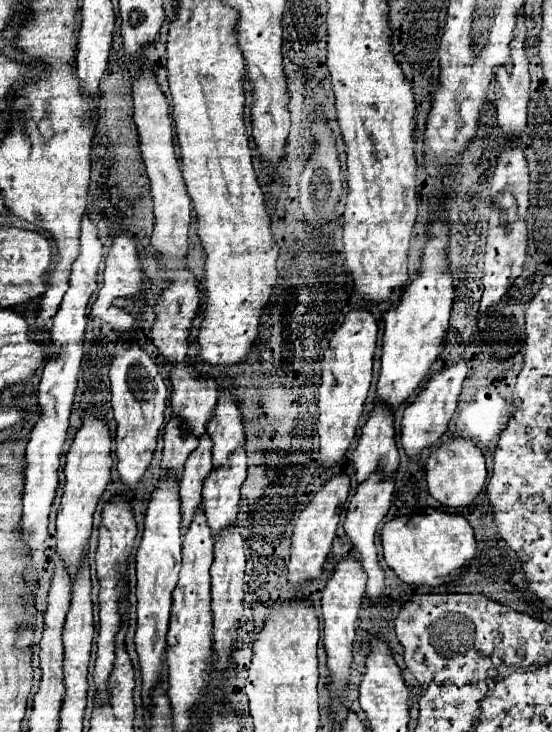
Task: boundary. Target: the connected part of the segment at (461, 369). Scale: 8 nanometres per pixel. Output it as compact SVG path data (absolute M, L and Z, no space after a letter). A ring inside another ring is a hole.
M457 363L453 367L445 367L441 373L433 375L427 387L415 397L415 401L405 409L401 423L401 445L409 459L417 459L423 449L435 447L441 435L447 431L449 421L457 409L457 397L461 395L461 385L467 377L465 363Z

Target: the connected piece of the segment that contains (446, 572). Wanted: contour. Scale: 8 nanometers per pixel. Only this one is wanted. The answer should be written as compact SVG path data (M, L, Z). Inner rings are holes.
M431 509L425 515L399 517L383 525L381 531L383 555L397 577L415 587L437 587L437 579L449 577L469 563L477 551L473 527L463 515Z

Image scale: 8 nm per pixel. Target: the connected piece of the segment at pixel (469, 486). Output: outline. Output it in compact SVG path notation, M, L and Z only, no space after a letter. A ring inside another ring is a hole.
M447 441L441 443L427 459L427 489L433 499L437 499L445 509L463 509L475 503L483 491L487 479L485 457L473 441Z

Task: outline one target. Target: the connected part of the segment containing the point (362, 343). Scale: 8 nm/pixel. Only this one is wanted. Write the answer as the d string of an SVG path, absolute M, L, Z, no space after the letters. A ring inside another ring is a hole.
M353 309L343 325L331 337L329 349L323 357L321 387L319 387L319 465L323 469L333 467L347 453L359 419L363 415L363 405L373 379L373 353L377 345L377 321L367 309Z

